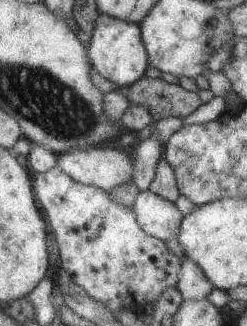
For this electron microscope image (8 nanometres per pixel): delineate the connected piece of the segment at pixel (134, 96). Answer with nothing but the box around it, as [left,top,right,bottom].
[118,76,204,121]

